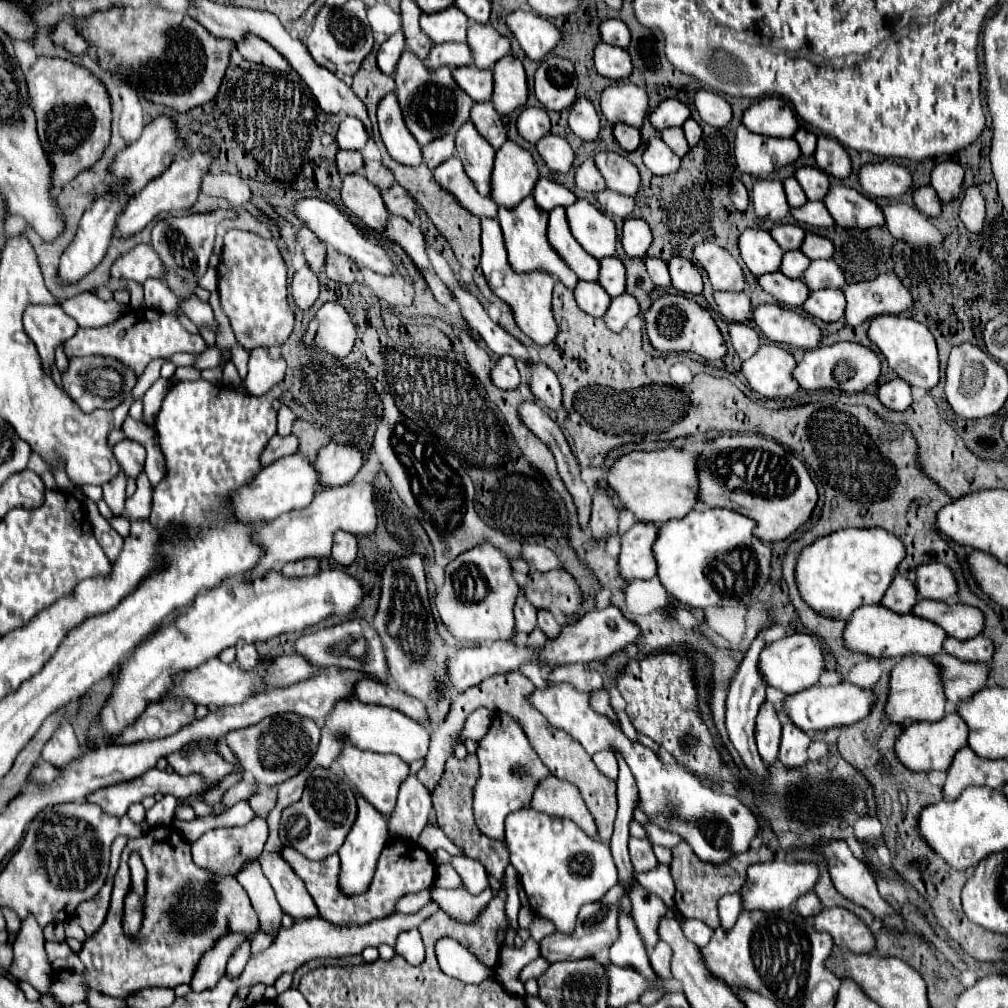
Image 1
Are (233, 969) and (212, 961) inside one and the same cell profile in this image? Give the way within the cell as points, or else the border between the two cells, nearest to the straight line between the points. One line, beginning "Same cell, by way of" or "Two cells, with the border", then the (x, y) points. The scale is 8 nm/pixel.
Two cells, with the border (227, 976), (226, 967), (228, 961), (230, 960), (230, 957), (232, 957), (232, 955), (236, 952), (236, 949), (239, 949), (247, 940)

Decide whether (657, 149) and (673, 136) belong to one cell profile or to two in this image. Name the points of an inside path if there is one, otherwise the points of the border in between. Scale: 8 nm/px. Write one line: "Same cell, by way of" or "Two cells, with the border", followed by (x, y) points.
Two cells, with the border (661, 137), (664, 143), (678, 157), (682, 158)

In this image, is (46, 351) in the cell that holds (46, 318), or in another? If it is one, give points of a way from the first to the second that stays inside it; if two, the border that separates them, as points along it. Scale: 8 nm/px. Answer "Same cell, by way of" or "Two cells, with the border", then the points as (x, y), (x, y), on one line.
Same cell, by way of (47, 335)

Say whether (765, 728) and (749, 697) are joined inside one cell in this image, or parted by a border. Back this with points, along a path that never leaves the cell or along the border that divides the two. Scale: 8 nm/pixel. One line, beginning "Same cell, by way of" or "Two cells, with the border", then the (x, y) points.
Two cells, with the border (766, 700), (760, 705), (760, 710), (756, 717), (755, 740), (758, 753), (767, 766)

